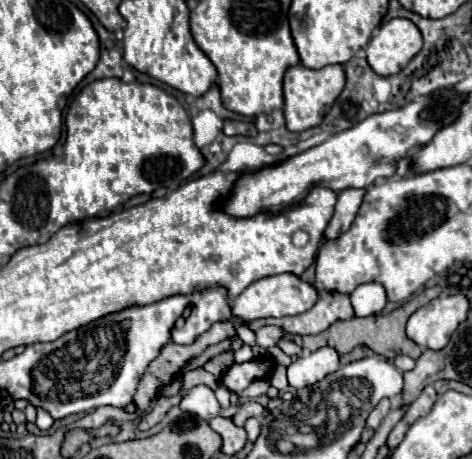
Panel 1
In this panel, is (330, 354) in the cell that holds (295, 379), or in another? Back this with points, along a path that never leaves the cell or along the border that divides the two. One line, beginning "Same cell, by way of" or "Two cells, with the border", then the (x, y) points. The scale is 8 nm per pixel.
Same cell, by way of (329, 354)

